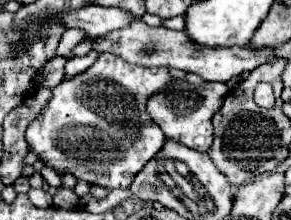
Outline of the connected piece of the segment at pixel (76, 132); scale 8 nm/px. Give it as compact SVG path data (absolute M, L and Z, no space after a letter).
M104 52L86 72L74 76L72 80L62 80L56 88L52 88L50 102L26 130L30 150L36 152L50 168L58 172L70 172L88 184L98 184L104 188L128 188L136 178L136 172L140 172L140 168L144 168L144 164L148 164L148 160L160 152L166 140L162 128L148 116L146 102L150 96L164 92L164 88L174 82L176 78L170 74L170 68L142 68L124 62L120 56Z

